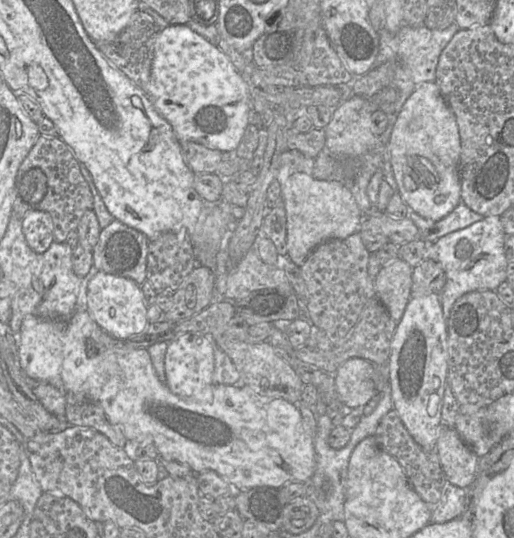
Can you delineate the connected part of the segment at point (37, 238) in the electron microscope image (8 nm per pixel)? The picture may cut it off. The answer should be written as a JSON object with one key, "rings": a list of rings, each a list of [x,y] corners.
{"rings":[[[30,210],[24,215],[22,231],[27,244],[36,253],[45,252],[54,241],[52,218],[42,210]]]}

